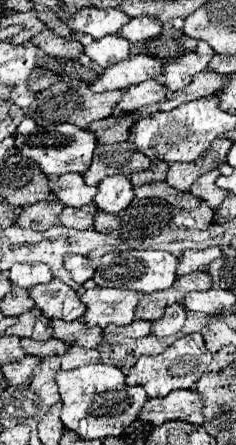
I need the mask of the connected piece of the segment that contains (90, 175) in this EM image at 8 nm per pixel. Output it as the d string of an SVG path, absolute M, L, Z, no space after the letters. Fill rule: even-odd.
M116 142L106 146L100 144L94 152L92 166L84 174L84 182L90 186L98 186L100 180L104 180L106 176L114 174L130 176L134 172L146 170L148 166L150 166L148 156L136 152L136 148L130 148L130 144L126 142Z

